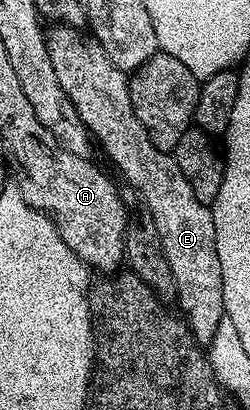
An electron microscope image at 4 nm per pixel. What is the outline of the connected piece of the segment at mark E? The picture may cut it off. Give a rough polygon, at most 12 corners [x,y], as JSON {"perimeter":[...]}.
{"perimeter":[[49,28],[60,89],[152,213],[177,310],[213,344],[214,212],[132,109],[93,38]]}

